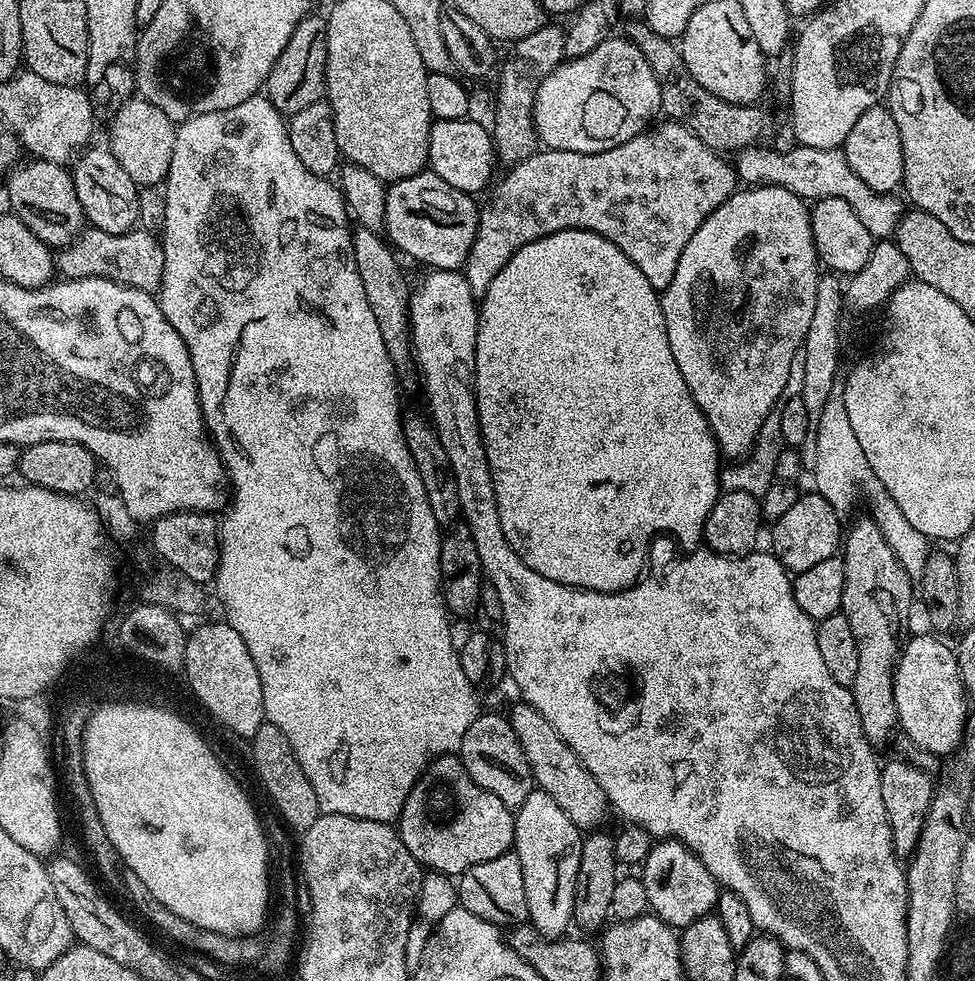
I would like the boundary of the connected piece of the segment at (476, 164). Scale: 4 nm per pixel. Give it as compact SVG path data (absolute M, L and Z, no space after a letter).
M472 119L436 120L430 130L428 162L431 171L436 172L438 178L450 182L450 186L469 194L477 194L488 183L493 183L492 171L498 168L498 161L491 131Z

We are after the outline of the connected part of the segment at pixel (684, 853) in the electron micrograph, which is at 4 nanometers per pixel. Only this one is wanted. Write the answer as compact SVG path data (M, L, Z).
M671 838L653 843L642 865L642 879L649 909L677 930L683 930L690 926L690 922L709 915L715 909L716 900L722 891L714 874L706 870L701 860L680 840Z

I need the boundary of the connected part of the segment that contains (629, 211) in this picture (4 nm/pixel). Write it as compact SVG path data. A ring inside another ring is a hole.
M657 123L622 142L622 146L614 146L605 152L537 150L522 162L511 165L505 171L508 173L504 181L495 185L492 201L480 208L474 246L470 246L468 260L462 269L472 293L483 298L486 290L490 290L490 282L498 278L498 270L502 270L522 246L571 228L606 238L618 246L642 274L646 274L650 286L658 290L668 288L678 270L678 258L682 258L682 250L686 250L686 242L694 238L698 226L706 222L708 215L737 191L738 177L735 167L729 161L727 164L717 149L706 146L706 142L686 130L684 124L663 123Z

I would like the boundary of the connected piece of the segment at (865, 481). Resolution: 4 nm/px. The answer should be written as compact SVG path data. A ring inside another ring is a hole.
M843 379L834 380L825 405L815 417L814 444L815 440L815 491L819 492L822 498L826 498L826 502L830 502L830 506L834 506L834 510L841 514L847 514L855 506L860 492L868 492L868 504L872 507L871 519L876 521L890 550L894 550L894 554L900 559L900 565L907 570L908 579L919 582L924 576L924 567L928 561L929 537L920 535L914 530L914 526L910 526L910 522L906 522L902 510L894 502L894 498L890 498L890 494L874 474L870 462L866 462L866 454L862 454L862 446L858 446L858 438L854 434L854 429L850 427L850 417L846 414Z

